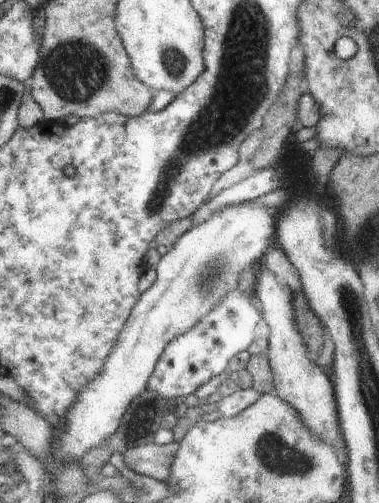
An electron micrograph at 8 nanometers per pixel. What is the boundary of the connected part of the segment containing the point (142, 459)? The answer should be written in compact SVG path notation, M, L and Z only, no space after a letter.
M179 442L160 446L150 443L141 447L126 449L122 455L128 468L150 476L154 480L166 482L169 477L169 468Z

